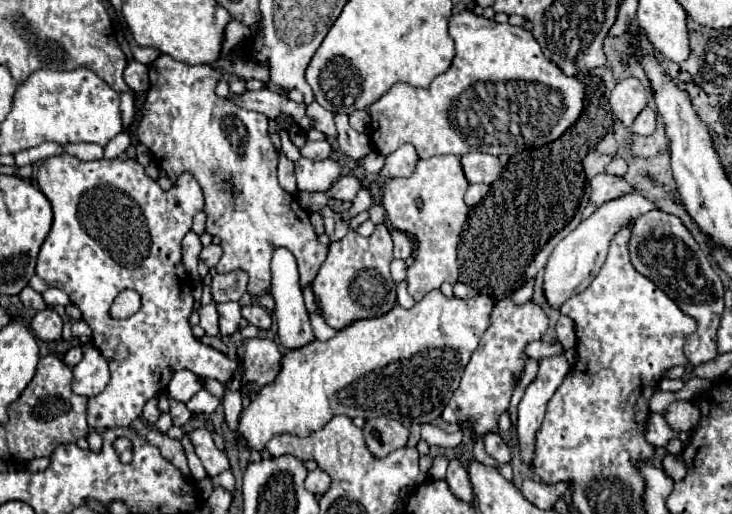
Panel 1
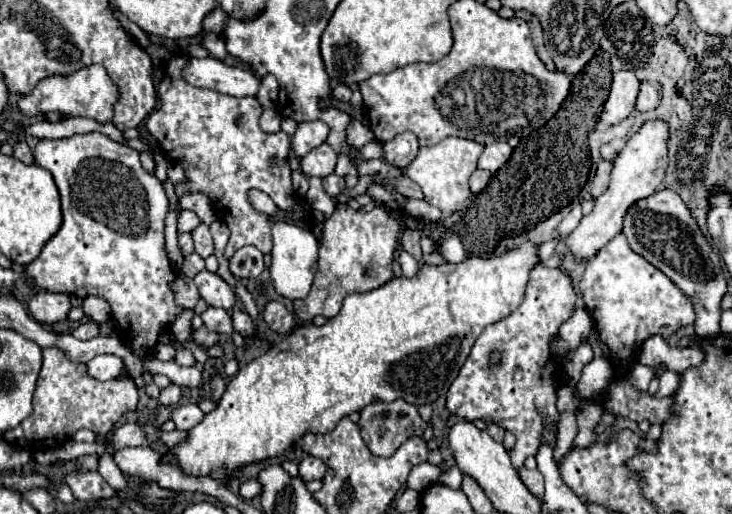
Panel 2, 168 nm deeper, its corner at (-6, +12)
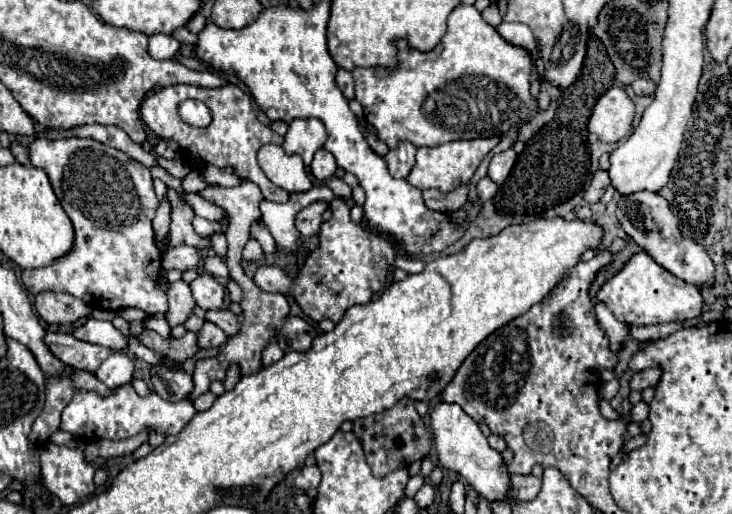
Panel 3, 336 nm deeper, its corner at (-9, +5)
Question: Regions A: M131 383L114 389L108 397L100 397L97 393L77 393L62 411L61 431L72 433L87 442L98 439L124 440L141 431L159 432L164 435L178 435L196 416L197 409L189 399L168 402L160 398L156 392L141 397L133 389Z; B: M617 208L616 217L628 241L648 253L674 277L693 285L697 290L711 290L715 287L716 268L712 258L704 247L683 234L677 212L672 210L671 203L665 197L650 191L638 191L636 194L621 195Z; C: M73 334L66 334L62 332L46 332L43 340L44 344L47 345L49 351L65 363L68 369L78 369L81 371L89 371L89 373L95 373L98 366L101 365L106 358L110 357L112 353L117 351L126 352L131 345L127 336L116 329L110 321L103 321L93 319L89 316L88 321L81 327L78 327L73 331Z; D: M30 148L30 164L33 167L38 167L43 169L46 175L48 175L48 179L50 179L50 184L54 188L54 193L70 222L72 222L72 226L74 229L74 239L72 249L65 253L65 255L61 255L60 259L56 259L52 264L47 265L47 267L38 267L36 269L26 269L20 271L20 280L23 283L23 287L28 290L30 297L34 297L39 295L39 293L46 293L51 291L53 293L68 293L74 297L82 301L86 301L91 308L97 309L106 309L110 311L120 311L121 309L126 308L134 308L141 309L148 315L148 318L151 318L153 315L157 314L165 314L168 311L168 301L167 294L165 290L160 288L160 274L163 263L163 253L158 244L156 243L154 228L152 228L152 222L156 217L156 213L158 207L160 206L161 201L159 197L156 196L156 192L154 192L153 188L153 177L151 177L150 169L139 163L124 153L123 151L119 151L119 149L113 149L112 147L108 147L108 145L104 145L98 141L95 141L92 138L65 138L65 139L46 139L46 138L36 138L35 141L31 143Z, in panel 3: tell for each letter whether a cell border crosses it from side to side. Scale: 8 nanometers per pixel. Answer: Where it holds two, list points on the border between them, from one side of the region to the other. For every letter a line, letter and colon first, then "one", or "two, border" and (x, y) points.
A: one
B: one
C: two, border (72, 334), (86, 342), (107, 346), (115, 351)
D: one

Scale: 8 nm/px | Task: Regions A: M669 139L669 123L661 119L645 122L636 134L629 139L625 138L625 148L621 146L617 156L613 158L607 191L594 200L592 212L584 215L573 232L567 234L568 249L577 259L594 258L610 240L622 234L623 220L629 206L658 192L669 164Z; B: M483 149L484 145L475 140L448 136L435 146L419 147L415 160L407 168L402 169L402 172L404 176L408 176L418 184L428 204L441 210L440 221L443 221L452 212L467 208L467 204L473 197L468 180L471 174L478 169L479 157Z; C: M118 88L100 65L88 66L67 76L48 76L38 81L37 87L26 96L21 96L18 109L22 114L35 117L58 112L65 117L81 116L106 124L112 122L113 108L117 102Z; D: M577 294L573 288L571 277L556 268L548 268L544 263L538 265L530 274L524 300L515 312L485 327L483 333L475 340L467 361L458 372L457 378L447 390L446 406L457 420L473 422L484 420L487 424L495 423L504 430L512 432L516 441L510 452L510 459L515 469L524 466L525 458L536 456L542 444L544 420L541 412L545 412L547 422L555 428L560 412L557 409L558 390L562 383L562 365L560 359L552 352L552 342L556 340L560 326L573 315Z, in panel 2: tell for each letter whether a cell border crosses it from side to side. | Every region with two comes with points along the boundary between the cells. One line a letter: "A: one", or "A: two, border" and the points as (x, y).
A: one
B: one
C: one
D: one

